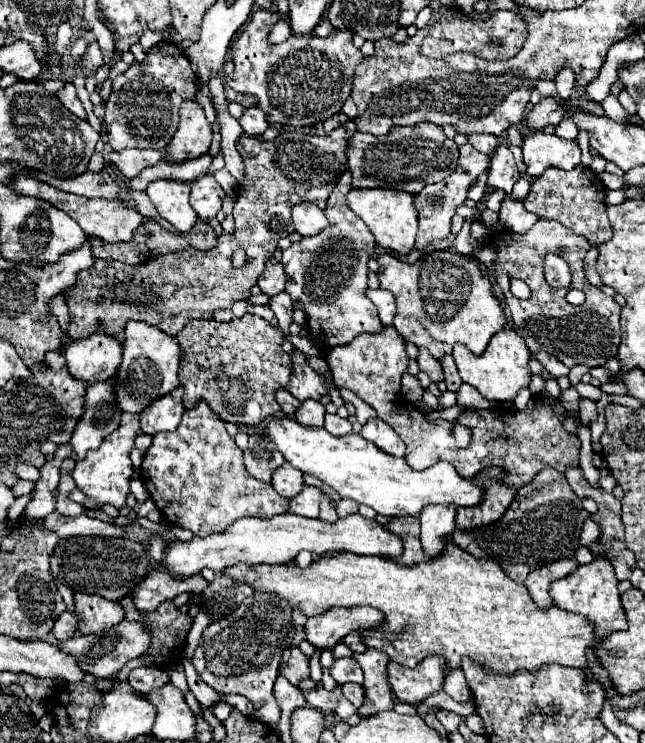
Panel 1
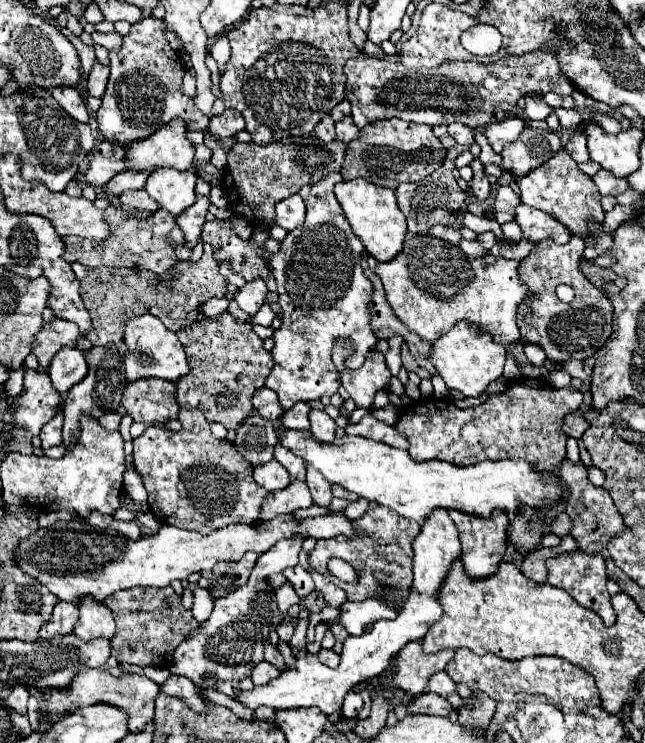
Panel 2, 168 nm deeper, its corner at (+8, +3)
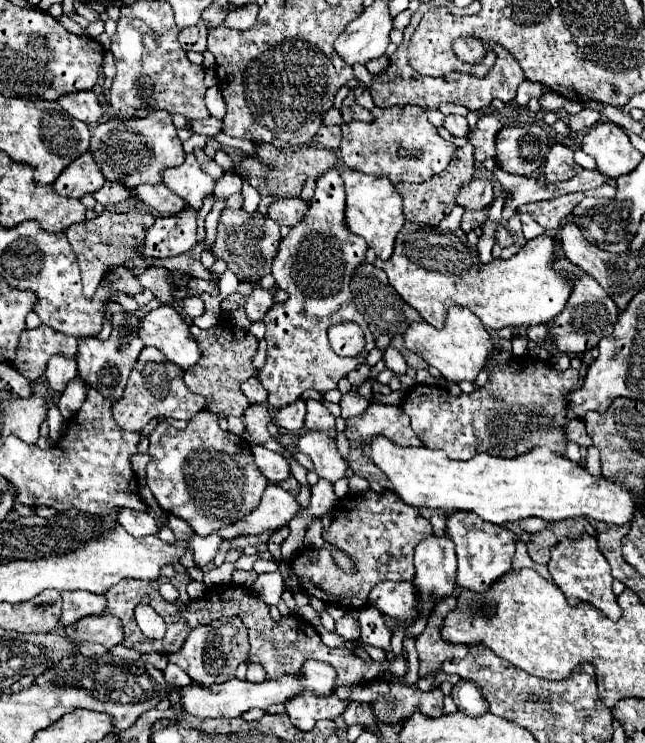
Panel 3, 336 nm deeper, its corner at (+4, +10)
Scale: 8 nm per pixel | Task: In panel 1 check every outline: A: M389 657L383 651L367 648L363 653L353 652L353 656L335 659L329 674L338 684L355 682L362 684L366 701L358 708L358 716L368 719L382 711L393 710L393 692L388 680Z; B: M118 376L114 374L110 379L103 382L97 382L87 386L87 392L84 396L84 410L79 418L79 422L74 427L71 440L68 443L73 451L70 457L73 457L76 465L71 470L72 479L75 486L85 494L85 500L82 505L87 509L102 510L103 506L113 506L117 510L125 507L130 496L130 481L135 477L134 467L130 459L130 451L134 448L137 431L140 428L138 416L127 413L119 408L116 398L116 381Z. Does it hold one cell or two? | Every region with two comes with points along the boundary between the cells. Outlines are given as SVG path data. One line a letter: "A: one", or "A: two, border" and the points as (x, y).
A: two, border (351, 656), (362, 671), (362, 683)
B: two, border (122, 411), (118, 417), (118, 425), (97, 447), (90, 449), (76, 462)

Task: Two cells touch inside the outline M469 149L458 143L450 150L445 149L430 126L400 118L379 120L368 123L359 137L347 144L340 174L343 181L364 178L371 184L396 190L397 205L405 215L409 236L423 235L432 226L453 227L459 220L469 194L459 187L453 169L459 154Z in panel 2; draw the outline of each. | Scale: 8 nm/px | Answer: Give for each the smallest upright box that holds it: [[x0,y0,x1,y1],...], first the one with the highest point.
[[340,118,447,190],[396,143,469,236]]

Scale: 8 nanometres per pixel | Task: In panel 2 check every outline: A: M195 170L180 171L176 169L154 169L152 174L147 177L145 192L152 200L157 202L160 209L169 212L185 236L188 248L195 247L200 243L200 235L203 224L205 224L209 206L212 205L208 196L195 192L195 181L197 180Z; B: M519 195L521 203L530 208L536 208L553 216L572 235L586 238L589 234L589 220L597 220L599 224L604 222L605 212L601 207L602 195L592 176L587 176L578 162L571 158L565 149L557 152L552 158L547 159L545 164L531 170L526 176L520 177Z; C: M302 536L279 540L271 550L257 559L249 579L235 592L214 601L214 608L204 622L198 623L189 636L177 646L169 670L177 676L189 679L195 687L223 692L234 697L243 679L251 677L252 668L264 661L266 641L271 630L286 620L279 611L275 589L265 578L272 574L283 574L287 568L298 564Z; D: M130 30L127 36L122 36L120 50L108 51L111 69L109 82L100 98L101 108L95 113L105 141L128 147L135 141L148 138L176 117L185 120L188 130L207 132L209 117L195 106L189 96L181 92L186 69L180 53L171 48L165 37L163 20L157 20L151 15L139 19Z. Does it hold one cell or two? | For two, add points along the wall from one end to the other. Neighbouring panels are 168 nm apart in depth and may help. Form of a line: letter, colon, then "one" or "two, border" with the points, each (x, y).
A: two, border (196, 193), (194, 201), (176, 219)
B: one
C: one
D: one

